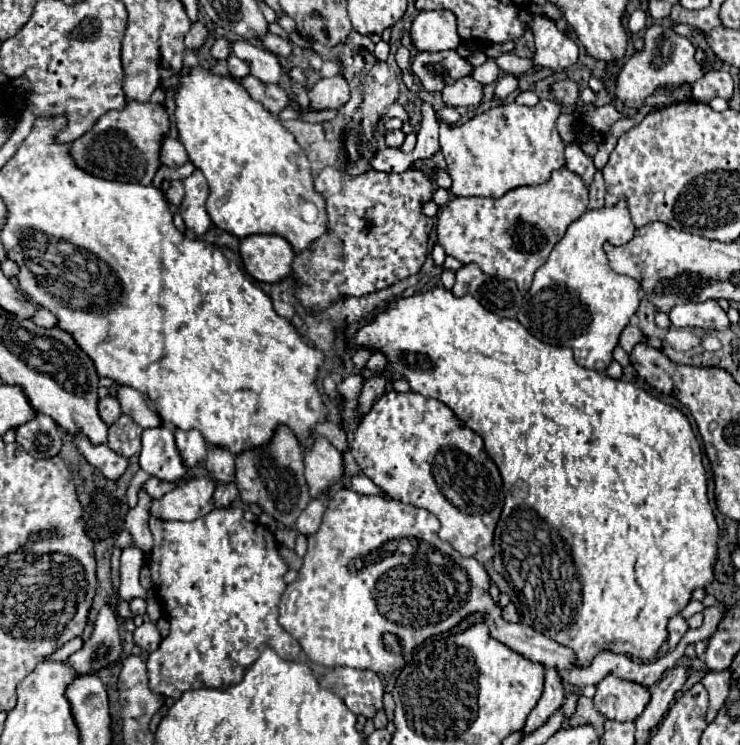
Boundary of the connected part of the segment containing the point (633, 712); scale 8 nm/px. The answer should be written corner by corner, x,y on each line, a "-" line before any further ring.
606,676
596,686
594,694
596,710
616,722
636,720
648,702
650,702
648,688
642,688
640,684
616,676

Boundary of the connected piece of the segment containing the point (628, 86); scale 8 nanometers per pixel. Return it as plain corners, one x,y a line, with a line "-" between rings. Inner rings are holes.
654,22
644,34
644,50
636,52
622,68
616,80
616,98
638,110
658,86
678,86
684,82
694,84
704,74
702,66
694,60
694,54
696,48
688,38
676,34
668,22

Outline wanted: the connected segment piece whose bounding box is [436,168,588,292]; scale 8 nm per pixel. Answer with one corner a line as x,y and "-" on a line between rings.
558,168
552,172
548,182
536,186
518,186
506,192
502,198
462,196
450,200
438,212
438,222
436,222
438,244
444,248
448,256
454,256
462,264
476,262
488,276
514,280
518,288
526,292
532,284
534,272
546,262
546,256
552,252
554,244
562,240
566,228
586,212
586,204
588,204
588,188
582,184
582,180
578,180
578,176
574,176
574,172
570,172
568,168

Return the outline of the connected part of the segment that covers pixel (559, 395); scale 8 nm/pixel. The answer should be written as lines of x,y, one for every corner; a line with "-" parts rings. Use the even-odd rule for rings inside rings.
438,286
426,294
416,294
416,296
408,296
408,298
400,298
396,300
392,306
388,306
382,314
378,314
368,326
360,328
356,332
356,336
352,338
352,342
356,346
368,346
372,352
376,350
384,350
386,356
388,356
388,368
392,372
398,372
402,374
406,380
410,380
410,388
422,396
428,396
428,398
436,398
440,402
444,402
446,406
450,406
456,416
460,420
464,420
464,424
478,432
482,438
484,438
484,444
486,444
486,452
488,456
498,464
500,468
500,474
502,474
502,480
504,480
504,490
506,490
506,500
504,500
504,508
502,508
502,514
500,514
500,520
496,524
496,532
494,532
494,570
502,576
508,576
508,580
512,582
514,586
514,594
516,598
520,600
518,606
520,606
520,612
522,612
522,622
528,624
530,628
534,628
536,632
544,634
544,636
550,636
552,640
556,640
558,644
562,646
568,646
576,652
576,658
578,658
578,664
588,664
596,654
604,652
604,650
610,650
610,652
622,652
622,654
628,654
632,658
640,658
640,660
654,660
656,658
656,652
660,650
660,646
666,642
668,638
668,620
676,614
680,614
684,610
684,606
690,602
692,598
692,592
696,588
706,588
712,584
714,580
714,564
716,564
716,556
718,556
718,524
716,524
716,518
714,518
714,512
712,512
712,506
710,506
710,500
708,500
708,478
706,478
706,470
704,470
704,464
702,464
702,450
700,450
700,444
696,440
696,434
686,418
686,414
670,404
664,404
660,402
658,398
650,396
648,392
644,392
642,388
634,386
632,382
624,382
624,380
614,380
610,376
604,376
604,374
598,374
596,370
586,370
582,366
576,364
570,348
558,348
558,346
548,346
540,340
536,340
518,320
508,320
508,318
500,318
500,316
494,316
492,312
486,312
486,308
482,308
482,304
478,304
478,300
474,300
474,296
460,296
456,298
450,290

